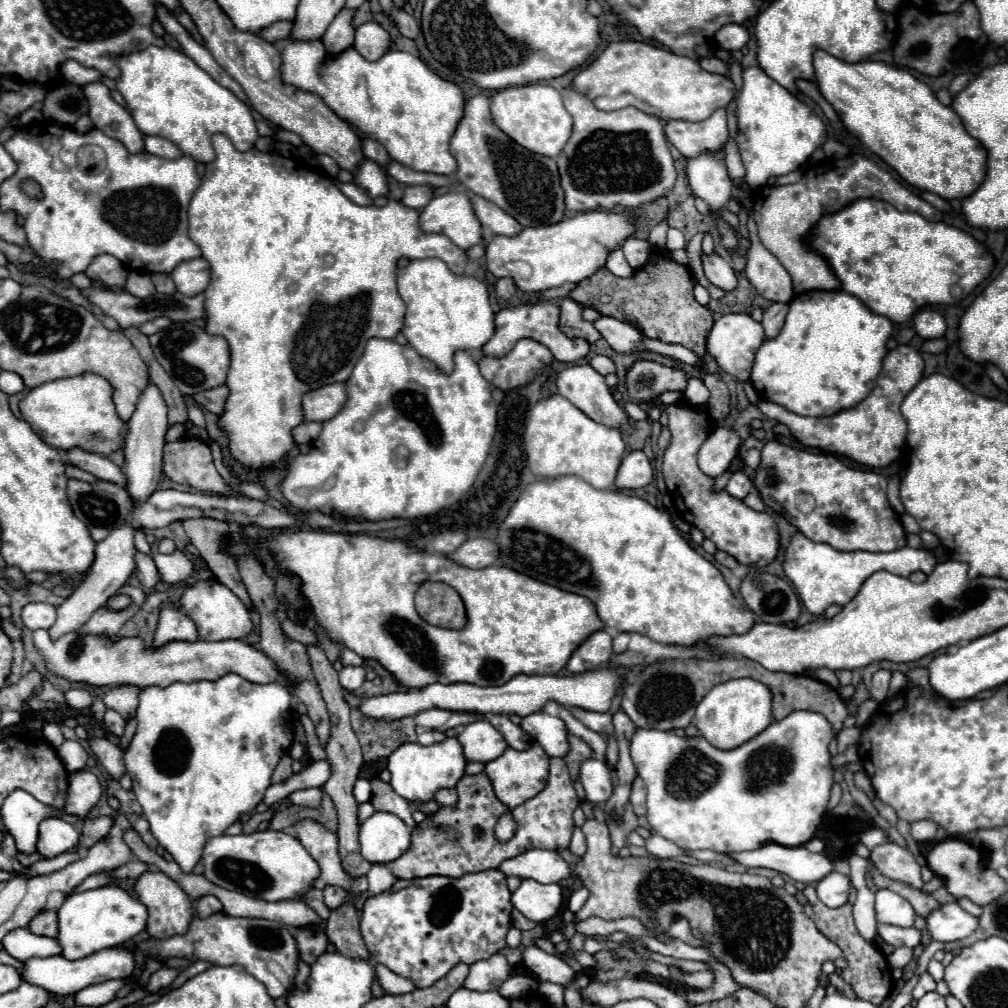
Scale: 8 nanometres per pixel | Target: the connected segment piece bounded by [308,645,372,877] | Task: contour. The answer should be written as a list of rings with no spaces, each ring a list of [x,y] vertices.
[[[310,645],[308,647],[308,655],[310,655],[310,665],[314,667],[314,675],[316,675],[316,681],[320,685],[320,691],[322,691],[322,699],[328,707],[328,713],[330,713],[330,721],[332,721],[332,729],[330,729],[330,739],[326,743],[326,755],[328,755],[328,763],[330,763],[330,769],[332,769],[332,775],[330,779],[326,781],[324,789],[326,793],[332,797],[336,809],[338,809],[338,839],[340,839],[340,859],[342,859],[342,865],[344,869],[358,877],[358,875],[366,875],[370,871],[370,863],[360,855],[360,843],[358,843],[358,801],[354,799],[354,783],[358,779],[358,773],[360,773],[360,767],[362,767],[362,751],[360,751],[360,745],[358,745],[358,739],[350,727],[350,705],[346,703],[346,691],[340,687],[338,683],[338,673],[334,671],[334,667],[330,665],[330,661],[326,659],[326,655]]]

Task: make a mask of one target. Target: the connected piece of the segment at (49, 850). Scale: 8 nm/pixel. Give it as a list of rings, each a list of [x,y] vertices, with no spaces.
[[[48,817],[40,823],[36,849],[42,857],[56,857],[78,845],[78,831],[64,819]]]

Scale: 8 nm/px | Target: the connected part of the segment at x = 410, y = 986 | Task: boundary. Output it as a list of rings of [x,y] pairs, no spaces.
[[[376,965],[374,969],[376,969],[376,977],[380,979],[380,985],[390,995],[404,995],[404,993],[412,993],[416,989],[416,985],[412,981],[408,981],[406,977],[400,977],[396,973],[392,973],[384,965]]]

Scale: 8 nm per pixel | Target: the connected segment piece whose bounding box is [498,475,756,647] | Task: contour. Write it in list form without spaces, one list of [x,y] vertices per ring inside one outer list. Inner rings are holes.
[[[564,475],[558,479],[550,479],[550,481],[536,481],[532,485],[528,485],[524,489],[524,493],[518,497],[518,501],[514,503],[514,507],[510,509],[506,521],[500,525],[498,529],[498,545],[500,545],[500,561],[502,565],[530,575],[538,581],[544,579],[544,583],[560,587],[564,591],[588,597],[594,605],[596,605],[596,613],[602,619],[602,623],[606,627],[614,627],[618,631],[626,631],[626,633],[640,633],[650,637],[652,641],[658,643],[666,643],[666,645],[680,645],[680,647],[696,647],[698,643],[706,643],[710,637],[726,637],[726,635],[736,635],[736,633],[748,633],[748,629],[752,629],[752,625],[756,623],[754,613],[750,609],[746,609],[742,605],[742,601],[732,593],[732,589],[728,587],[728,583],[724,581],[722,573],[708,561],[704,559],[700,553],[696,553],[680,531],[672,525],[672,519],[666,511],[660,511],[656,507],[652,507],[648,501],[640,499],[640,497],[630,497],[624,493],[614,493],[614,491],[598,491],[594,487],[590,487],[586,481],[582,481],[580,477],[574,475]]]

